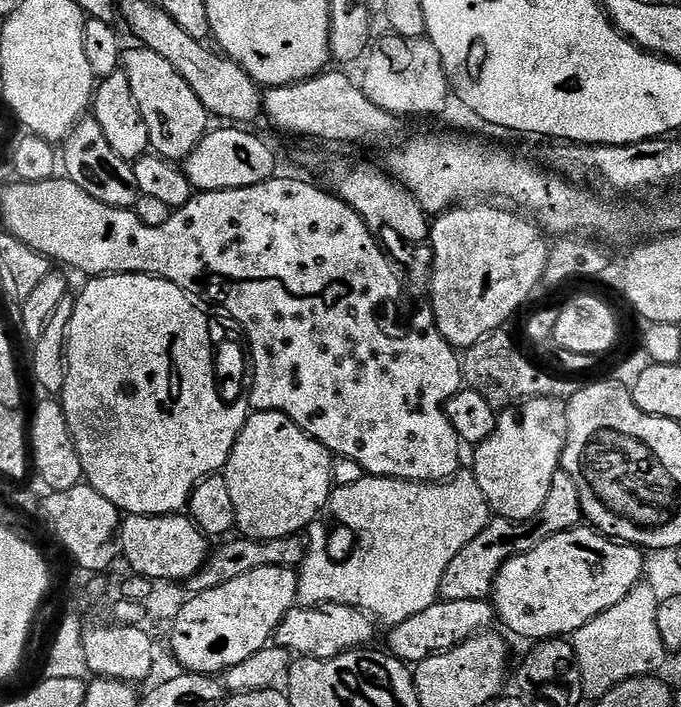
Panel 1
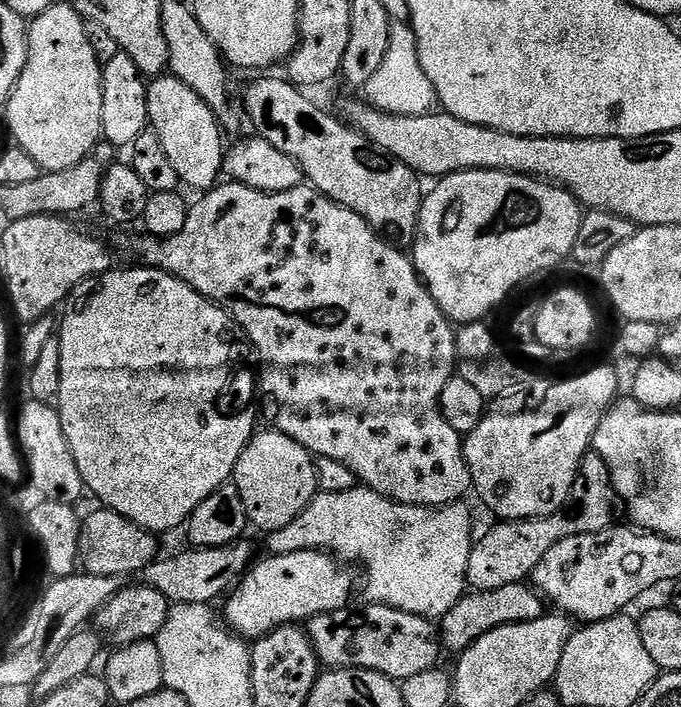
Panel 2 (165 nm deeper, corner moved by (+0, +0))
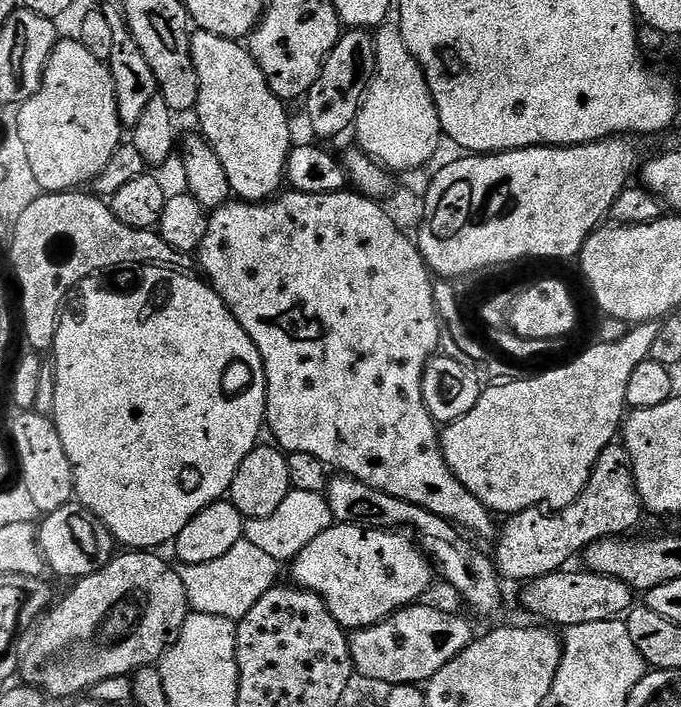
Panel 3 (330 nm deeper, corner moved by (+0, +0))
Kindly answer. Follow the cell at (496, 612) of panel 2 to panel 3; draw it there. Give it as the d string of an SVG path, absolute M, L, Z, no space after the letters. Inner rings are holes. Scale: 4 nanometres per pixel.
M561 570L551 572L537 580L527 581L524 592L524 604L528 607L528 612L532 616L537 616L545 625L554 626L557 624L560 630L567 630L574 626L586 626L590 622L606 622L607 620L619 620L625 614L632 611L634 607L634 589L621 580L603 576L597 572L581 570L581 572L568 572L572 570Z

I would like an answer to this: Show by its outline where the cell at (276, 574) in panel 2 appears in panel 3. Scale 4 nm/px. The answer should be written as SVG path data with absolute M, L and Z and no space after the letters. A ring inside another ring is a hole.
M333 523L306 550L302 550L291 561L291 583L297 588L318 594L330 610L330 614L345 630L355 630L374 626L388 616L393 616L401 608L408 607L425 599L428 587L432 584L434 565L423 552L420 545L411 535L403 536L400 530L387 528L363 528L360 524Z

